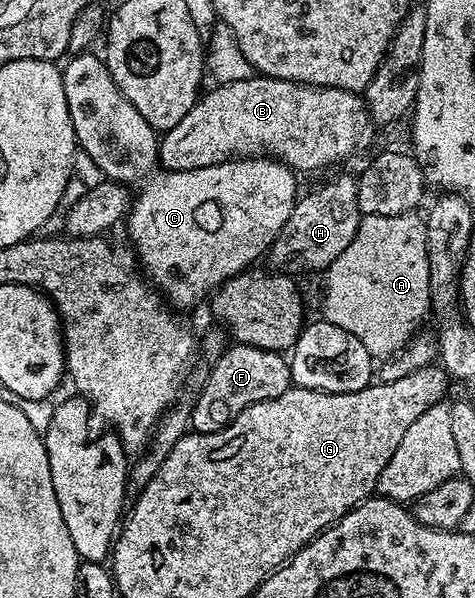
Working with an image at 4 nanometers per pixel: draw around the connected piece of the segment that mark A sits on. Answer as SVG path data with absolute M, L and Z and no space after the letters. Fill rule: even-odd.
M411 212L401 216L365 216L352 244L336 256L324 278L326 291L322 294L322 314L330 321L327 323L335 330L356 336L375 359L386 360L397 354L421 331L418 329L422 321L431 313L423 215ZM370 230L386 234L382 242L390 246L390 258L370 259L374 254Z

